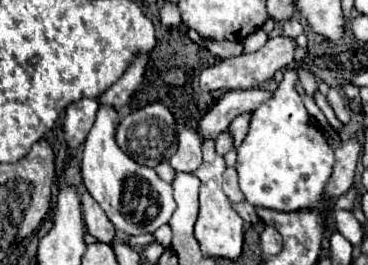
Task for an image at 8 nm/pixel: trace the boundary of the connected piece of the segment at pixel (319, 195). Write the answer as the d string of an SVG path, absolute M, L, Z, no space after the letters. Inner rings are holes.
M286 70L284 78L272 96L252 112L250 130L236 150L236 172L240 190L252 206L270 208L278 212L298 212L314 210L322 214L324 234L336 232L336 198L326 192L326 184L334 168L334 150L326 142L324 132L318 122L306 112L302 96L296 90L298 72Z

